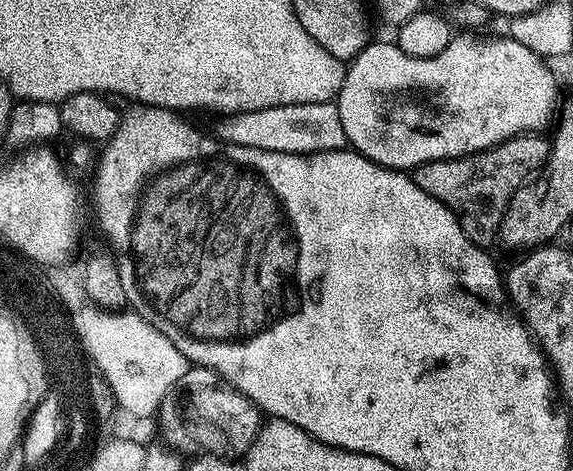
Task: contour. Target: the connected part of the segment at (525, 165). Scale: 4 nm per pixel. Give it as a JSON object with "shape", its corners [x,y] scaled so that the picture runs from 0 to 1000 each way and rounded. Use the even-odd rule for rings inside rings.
{"shape":[[[911,280],[897,293],[887,293],[883,301],[859,310],[855,318],[838,318],[834,327],[817,327],[806,335],[775,335],[764,344],[740,344],[735,352],[721,355],[717,376],[724,391],[731,391],[731,399],[738,399],[738,408],[745,408],[745,416],[766,425],[766,433],[778,437],[794,456],[808,493],[815,493],[815,501],[831,522],[853,527],[859,524],[860,512],[869,512],[874,469],[902,401],[932,376],[958,338],[960,308],[960,295],[949,282]]]}

